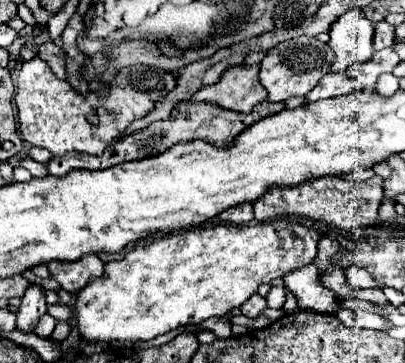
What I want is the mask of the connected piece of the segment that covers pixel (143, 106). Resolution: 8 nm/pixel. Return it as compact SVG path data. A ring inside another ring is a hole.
M36 56L30 62L22 62L18 72L16 104L20 110L20 134L32 146L50 150L52 156L62 156L70 150L100 156L116 136L120 136L134 120L146 116L156 100L174 88L176 80L170 72L134 64L118 70L108 90L82 96L66 80L56 78L52 68Z

